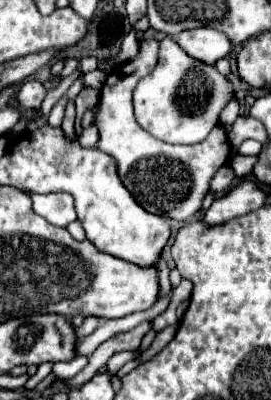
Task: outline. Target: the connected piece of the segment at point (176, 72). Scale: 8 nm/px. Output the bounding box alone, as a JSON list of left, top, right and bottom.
[133,37,233,143]

